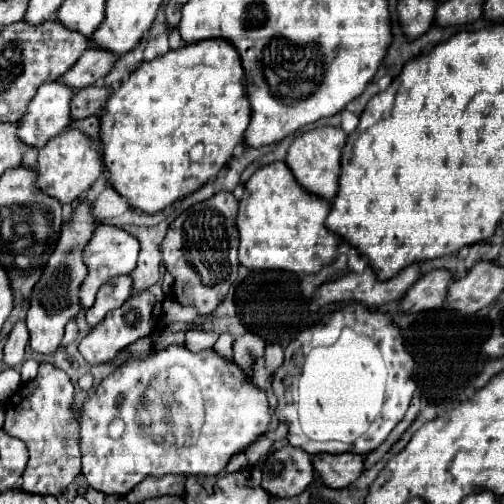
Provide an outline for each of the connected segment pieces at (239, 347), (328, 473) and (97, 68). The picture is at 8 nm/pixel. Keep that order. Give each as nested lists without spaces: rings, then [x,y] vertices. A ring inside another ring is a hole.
[[[246,333],[242,337],[236,337],[234,341],[234,363],[242,369],[250,369],[256,359],[264,355],[266,343],[256,337],[254,333]]]
[[[340,453],[340,455],[314,455],[312,465],[322,477],[326,487],[342,489],[358,479],[362,473],[362,455],[356,453]]]
[[[88,47],[82,59],[78,59],[78,63],[74,63],[74,67],[70,67],[70,71],[66,71],[66,75],[62,75],[60,81],[66,87],[72,87],[74,91],[80,91],[82,87],[90,87],[92,83],[102,83],[102,79],[110,73],[114,61],[116,59],[112,53],[106,53],[104,49]]]

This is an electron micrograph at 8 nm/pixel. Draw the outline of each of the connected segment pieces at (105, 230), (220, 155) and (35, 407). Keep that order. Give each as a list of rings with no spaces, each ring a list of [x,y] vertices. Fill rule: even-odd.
[[[98,225],[96,227],[94,235],[90,237],[90,241],[84,247],[84,263],[88,267],[88,275],[86,275],[84,283],[82,283],[82,289],[78,291],[78,297],[80,297],[80,303],[82,303],[84,311],[94,305],[96,291],[104,283],[108,283],[116,275],[126,275],[126,273],[134,271],[138,251],[140,251],[140,243],[130,233],[126,233],[126,231],[122,231],[122,229],[114,227],[114,225]]]
[[[208,39],[140,63],[128,81],[112,91],[104,113],[100,115],[98,137],[102,141],[104,165],[110,171],[108,181],[132,209],[158,213],[176,199],[194,193],[220,173],[232,157],[232,149],[242,143],[250,123],[250,103],[242,79],[244,71],[234,47],[224,39]],[[196,143],[204,143],[204,157],[200,163],[190,163],[188,151]]]
[[[40,363],[40,371],[36,379],[24,383],[12,397],[8,397],[4,411],[4,431],[12,437],[18,437],[26,443],[30,451],[28,467],[22,475],[22,491],[32,495],[60,495],[80,473],[80,447],[78,433],[80,423],[76,413],[72,411],[74,385],[70,377],[52,367],[50,363]]]

